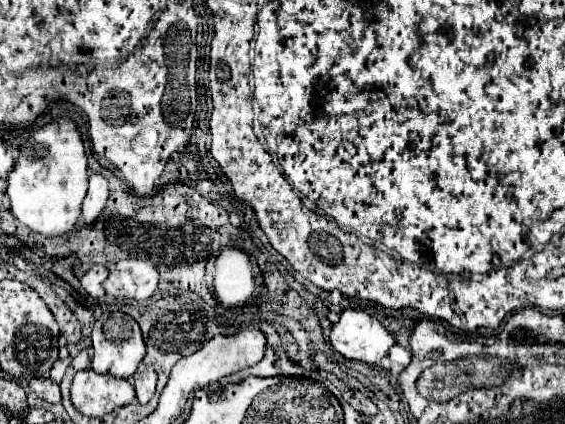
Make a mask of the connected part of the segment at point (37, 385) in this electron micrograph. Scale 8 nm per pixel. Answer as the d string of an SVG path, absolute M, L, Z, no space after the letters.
M32 378L30 380L30 390L34 390L34 394L40 396L48 404L58 404L60 402L60 388L50 378Z

